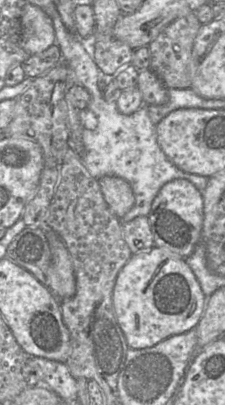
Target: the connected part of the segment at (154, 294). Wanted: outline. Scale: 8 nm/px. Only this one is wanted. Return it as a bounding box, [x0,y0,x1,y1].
[112,246,205,348]

